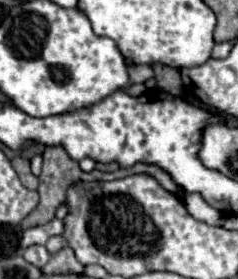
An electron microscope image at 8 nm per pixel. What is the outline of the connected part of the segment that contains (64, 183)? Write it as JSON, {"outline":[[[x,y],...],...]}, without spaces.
{"outline":[[[49,146],[45,148],[43,152],[43,170],[39,174],[39,196],[41,196],[41,202],[39,206],[21,222],[21,228],[33,228],[33,226],[39,226],[39,224],[47,224],[49,220],[55,218],[55,210],[59,204],[65,202],[65,192],[67,192],[67,186],[75,180],[115,180],[115,178],[123,178],[123,176],[129,176],[129,174],[139,174],[139,172],[147,172],[151,176],[155,176],[169,192],[173,194],[181,194],[183,190],[179,190],[179,186],[175,186],[175,182],[171,182],[171,176],[165,172],[165,170],[159,170],[159,166],[147,166],[147,164],[135,164],[131,168],[119,168],[115,172],[101,172],[101,170],[91,170],[91,172],[83,172],[79,168],[79,162],[71,160],[69,154],[63,150],[63,146]]]}

